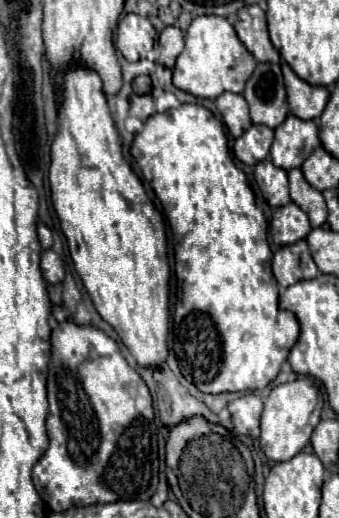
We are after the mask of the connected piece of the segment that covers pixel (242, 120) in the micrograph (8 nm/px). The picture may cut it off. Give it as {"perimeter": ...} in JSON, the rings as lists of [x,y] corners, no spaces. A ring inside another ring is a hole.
{"perimeter":[[[222,93],[216,99],[216,107],[218,107],[228,131],[234,137],[240,137],[244,131],[248,131],[252,127],[252,121],[248,115],[248,103],[242,95]]]}

